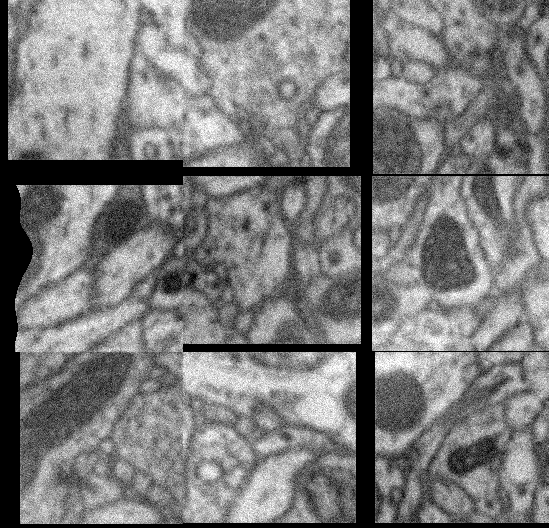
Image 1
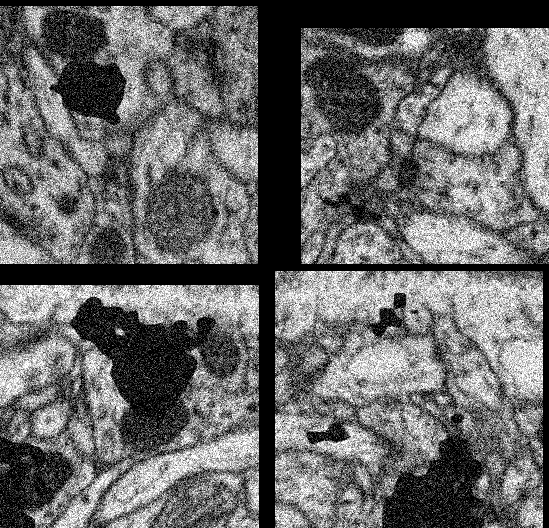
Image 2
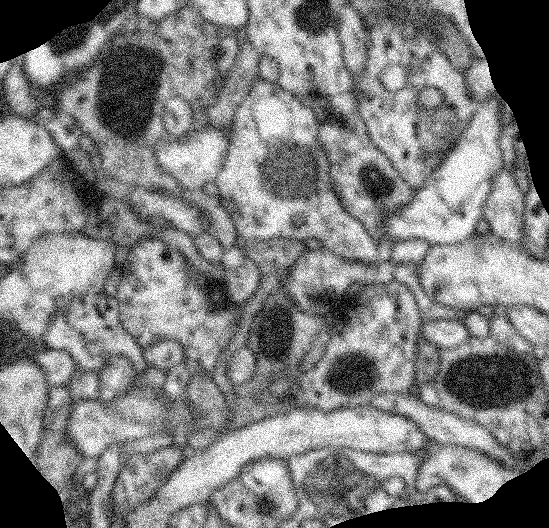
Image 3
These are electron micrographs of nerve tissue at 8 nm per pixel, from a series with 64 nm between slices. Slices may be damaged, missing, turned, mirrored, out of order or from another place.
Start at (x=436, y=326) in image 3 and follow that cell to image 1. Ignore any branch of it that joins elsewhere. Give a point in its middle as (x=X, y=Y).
(x=524, y=409)

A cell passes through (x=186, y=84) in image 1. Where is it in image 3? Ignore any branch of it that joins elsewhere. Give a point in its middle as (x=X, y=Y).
(x=18, y=150)

